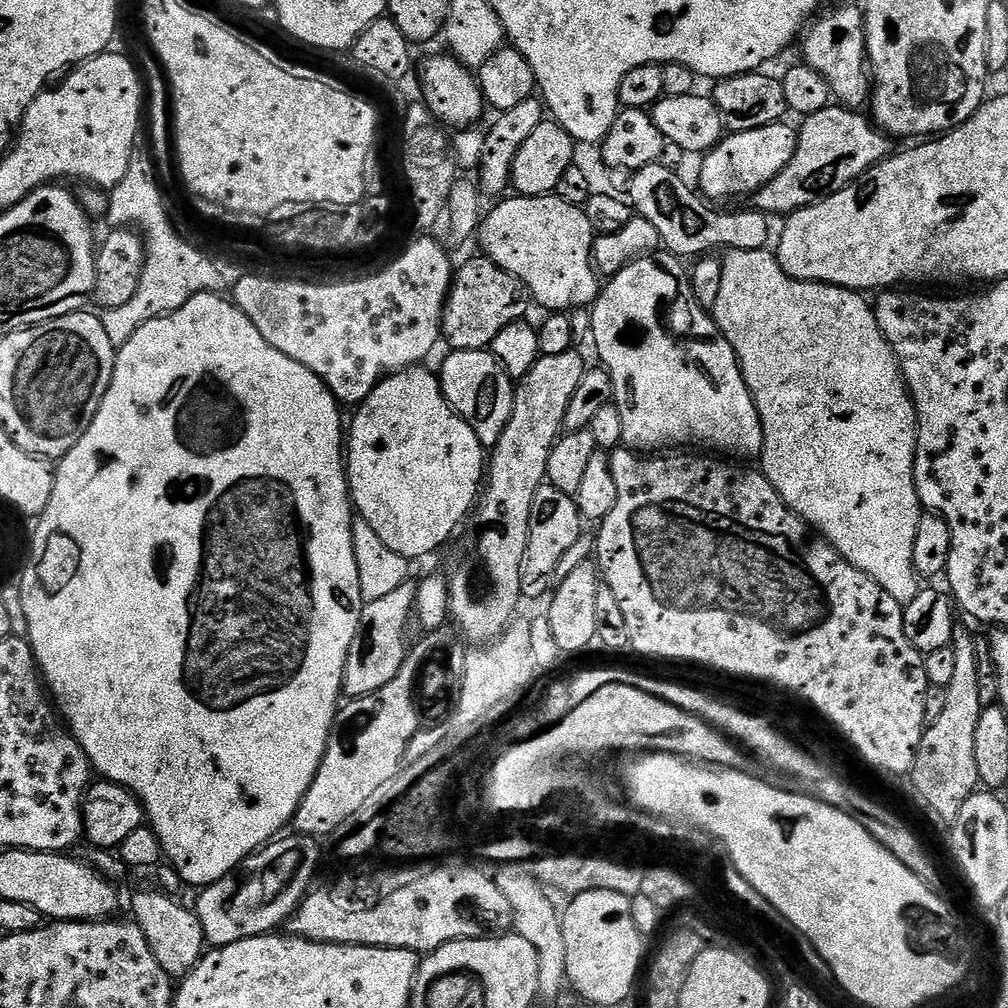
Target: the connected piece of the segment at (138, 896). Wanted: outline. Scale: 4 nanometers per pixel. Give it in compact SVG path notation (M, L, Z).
M148 888L134 893L131 919L142 930L142 934L146 934L146 942L150 942L150 950L154 958L158 958L158 966L162 966L162 970L166 970L173 981L179 982L189 976L197 962L204 957L206 941L202 922L191 907L183 908L166 893L151 892Z

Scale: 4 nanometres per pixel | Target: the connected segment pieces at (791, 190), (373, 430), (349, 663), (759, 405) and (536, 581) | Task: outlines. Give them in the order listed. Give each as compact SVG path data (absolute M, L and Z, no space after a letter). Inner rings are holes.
M830 106L818 114L803 117L796 134L794 158L766 186L751 197L753 209L769 218L787 218L793 212L830 198L838 190L854 183L863 172L881 164L889 155L889 137L867 115L843 106Z
M417 366L385 376L380 381L380 385L365 398L363 404L355 409L356 417L353 418L352 424L350 420L350 435L346 440L348 490L359 519L365 520L370 526L370 530L374 530L374 534L378 534L378 538L382 538L382 542L386 542L386 546L390 546L390 550L394 550L394 554L402 554L409 562L416 562L419 556L428 556L431 552L438 551L451 538L452 531L463 522L464 515L468 511L468 515L473 511L478 500L478 493L482 488L482 481L486 476L486 449L484 445L478 442L471 426L446 402L446 398L442 394L439 375L435 371L427 372L426 369L427 367Z
M405 582L391 594L364 605L360 615L360 635L350 646L344 671L343 695L348 698L363 697L382 690L403 668L408 657L408 623L414 620L417 585Z
M734 249L725 256L728 257L723 257L722 260L722 287L718 290L718 302L710 312L726 342L730 342L734 354L740 359L744 381L760 415L764 445L758 457L759 467L782 498L784 505L792 512L797 512L809 528L827 540L847 564L853 564L855 568L874 578L874 582L878 582L878 586L882 586L882 590L886 590L886 594L890 594L890 598L894 598L901 606L908 605L922 589L921 581L914 570L914 533L918 530L922 515L922 505L914 482L916 408L912 405L912 396L908 392L904 375L900 373L898 358L885 338L884 331L878 326L873 305L869 301L867 304L864 301L867 299L851 288L790 278L782 270L775 255L765 249Z
M545 482L534 494L534 506L530 506L530 534L520 575L520 595L525 601L547 597L556 580L558 562L578 542L582 535L580 508L573 497L562 494L553 484ZM549 587L549 588L548 588Z

